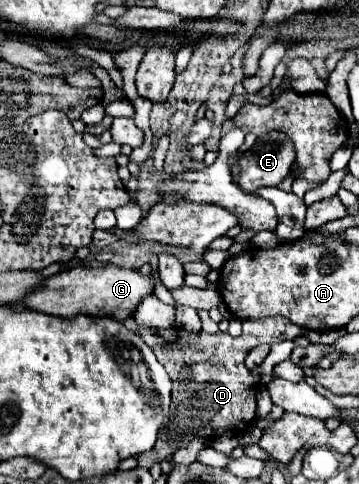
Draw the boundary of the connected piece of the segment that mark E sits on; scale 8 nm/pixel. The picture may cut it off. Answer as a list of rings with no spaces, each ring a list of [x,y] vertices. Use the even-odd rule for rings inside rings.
[[[272,131],[266,135],[260,135],[254,143],[252,149],[244,151],[242,157],[238,159],[238,187],[242,187],[242,191],[246,193],[256,193],[260,187],[276,187],[288,173],[292,167],[292,159],[296,159],[294,151],[292,151],[292,143],[288,143],[288,137],[280,131]]]

